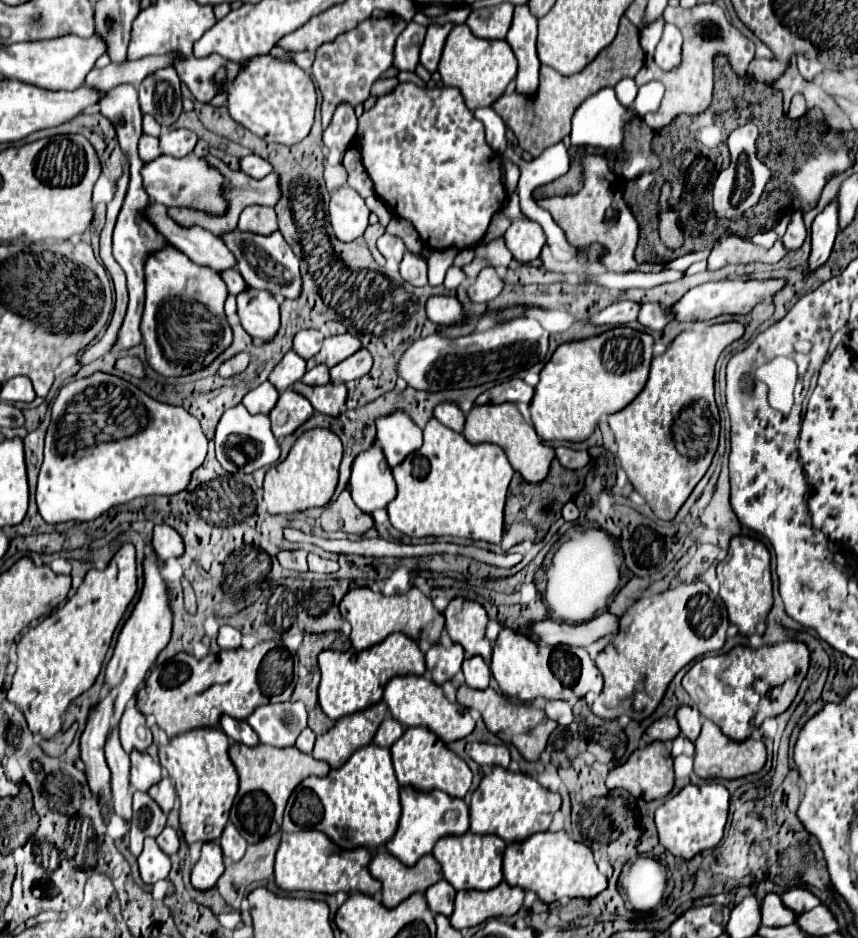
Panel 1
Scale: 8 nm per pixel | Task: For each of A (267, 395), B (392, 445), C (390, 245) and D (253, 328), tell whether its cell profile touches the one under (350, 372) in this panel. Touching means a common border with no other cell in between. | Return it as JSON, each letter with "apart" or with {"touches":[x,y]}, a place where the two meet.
{"A":"apart","B":"apart","C":"apart","D":"apart"}

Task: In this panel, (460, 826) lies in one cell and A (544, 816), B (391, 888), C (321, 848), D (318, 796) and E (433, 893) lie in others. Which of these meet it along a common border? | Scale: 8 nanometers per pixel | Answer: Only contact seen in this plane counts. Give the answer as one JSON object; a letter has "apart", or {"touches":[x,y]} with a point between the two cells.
{"A":{"touches":[468,816]},"B":{"touches":[400,860]},"C":"apart","D":{"touches":[398,820]},"E":"apart"}

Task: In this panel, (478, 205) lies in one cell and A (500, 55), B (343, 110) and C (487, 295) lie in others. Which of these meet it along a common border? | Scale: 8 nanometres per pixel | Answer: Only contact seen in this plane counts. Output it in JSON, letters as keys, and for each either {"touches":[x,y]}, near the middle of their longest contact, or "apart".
{"A":{"touches":[461,94]},"B":{"touches":[355,131]},"C":"apart"}

